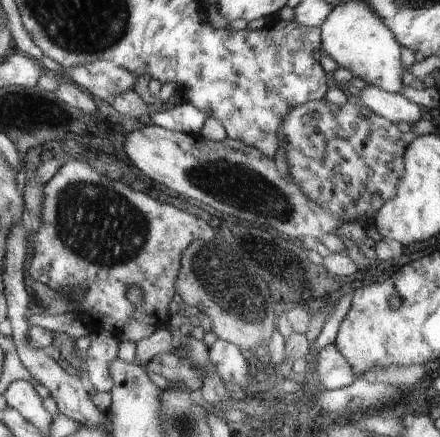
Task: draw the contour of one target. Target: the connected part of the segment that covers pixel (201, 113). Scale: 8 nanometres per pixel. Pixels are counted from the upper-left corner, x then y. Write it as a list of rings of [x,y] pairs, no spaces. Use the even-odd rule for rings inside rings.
[[[182,102],[170,109],[155,112],[150,116],[153,125],[186,134],[199,135],[205,122],[211,116],[205,110],[199,110],[192,103]]]

